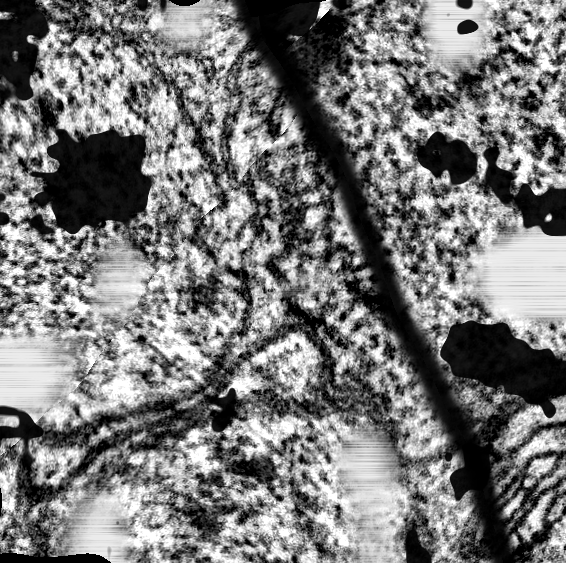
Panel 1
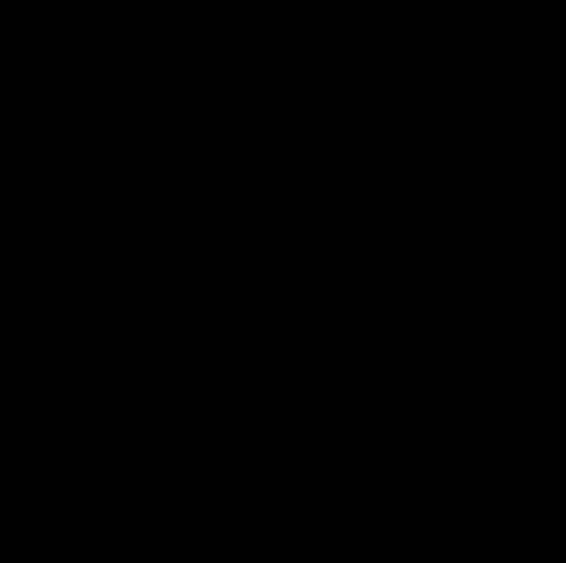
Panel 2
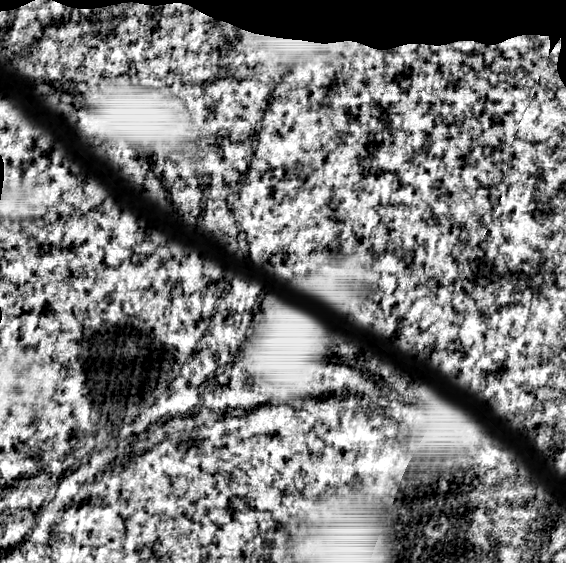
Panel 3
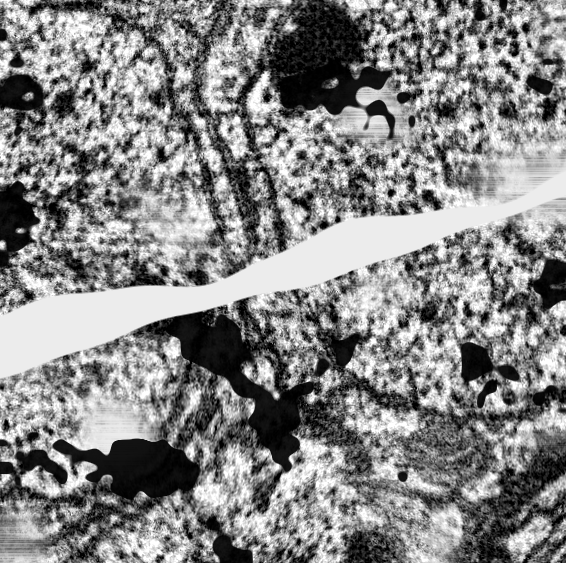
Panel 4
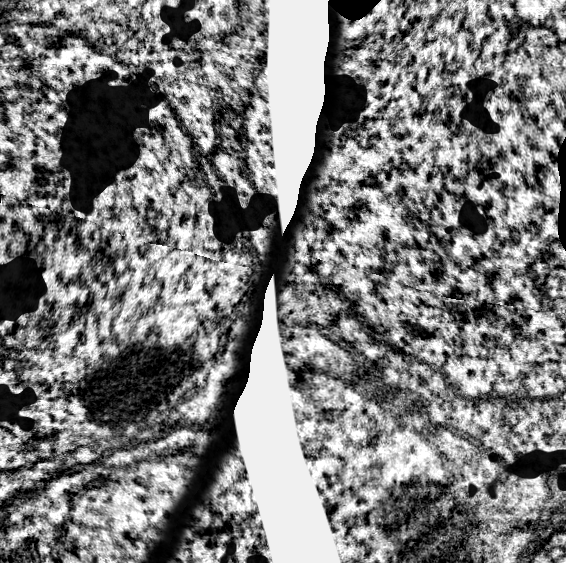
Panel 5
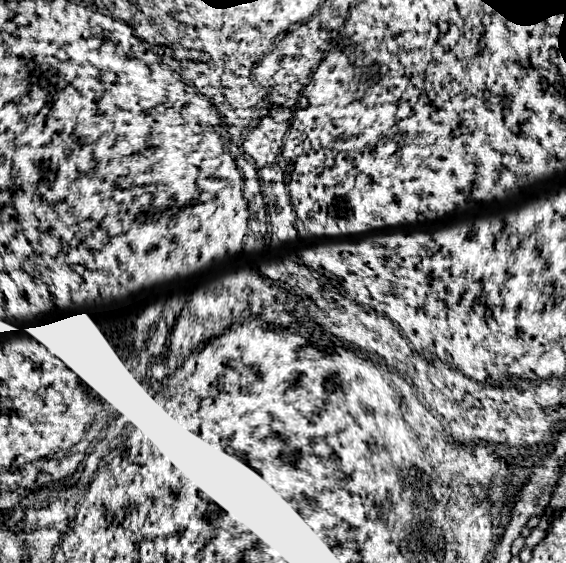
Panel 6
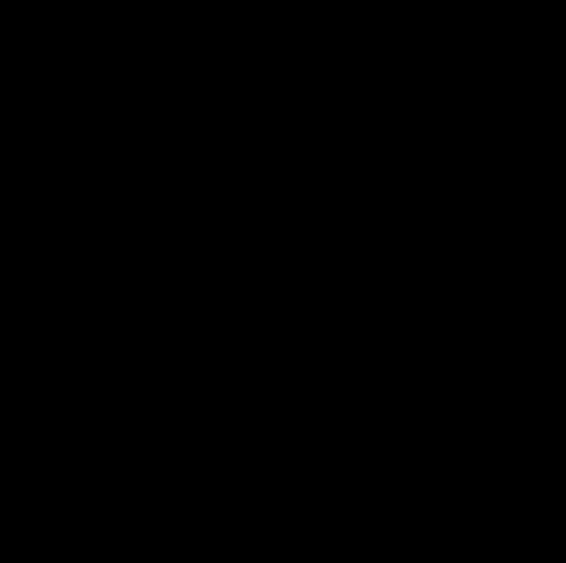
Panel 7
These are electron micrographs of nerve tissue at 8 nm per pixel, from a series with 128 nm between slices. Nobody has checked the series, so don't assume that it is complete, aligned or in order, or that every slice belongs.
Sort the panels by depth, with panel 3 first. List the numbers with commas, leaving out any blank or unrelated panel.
3, 5, 6, 4, 1

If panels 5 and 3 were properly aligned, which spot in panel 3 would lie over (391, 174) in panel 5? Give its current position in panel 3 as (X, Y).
(400, 227)

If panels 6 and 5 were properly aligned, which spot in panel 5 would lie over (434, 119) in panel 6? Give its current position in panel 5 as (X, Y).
(392, 106)

